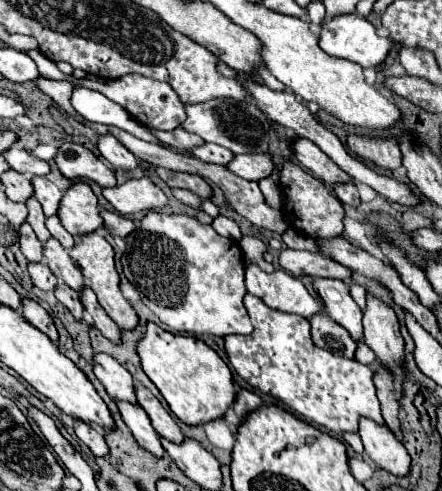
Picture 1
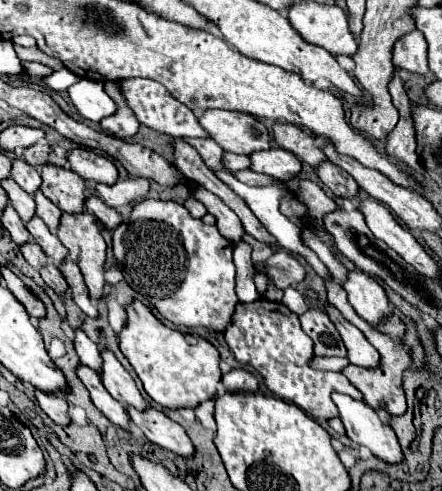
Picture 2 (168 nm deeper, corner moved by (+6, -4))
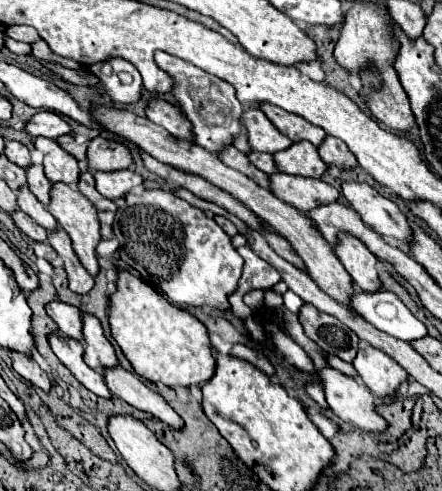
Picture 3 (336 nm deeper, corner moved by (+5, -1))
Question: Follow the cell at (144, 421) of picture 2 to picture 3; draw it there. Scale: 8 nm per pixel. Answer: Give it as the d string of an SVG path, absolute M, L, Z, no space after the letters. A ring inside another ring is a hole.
M118 365L118 367L106 367L104 379L106 379L108 389L120 399L128 401L132 407L152 413L156 419L164 421L166 425L174 429L182 427L182 419L176 415L176 411L164 401L162 395L158 395L144 381L140 381L138 375Z

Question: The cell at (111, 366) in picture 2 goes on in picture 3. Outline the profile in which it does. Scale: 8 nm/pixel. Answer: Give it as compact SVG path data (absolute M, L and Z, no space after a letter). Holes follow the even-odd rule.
M82 313L84 361L98 371L98 367L116 367L118 359L112 343L104 337L100 321L92 313Z

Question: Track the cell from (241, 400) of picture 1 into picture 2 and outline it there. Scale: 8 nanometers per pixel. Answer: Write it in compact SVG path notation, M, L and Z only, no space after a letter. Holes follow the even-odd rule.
M229 370L223 376L223 386L227 392L257 392L259 380L247 370Z

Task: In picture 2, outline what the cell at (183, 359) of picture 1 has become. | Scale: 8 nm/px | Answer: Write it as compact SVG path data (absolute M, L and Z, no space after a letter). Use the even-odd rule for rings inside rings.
M135 300L127 306L127 316L129 322L127 326L121 330L119 334L119 346L121 352L125 354L125 358L129 360L129 364L133 366L133 370L137 372L137 376L143 382L145 392L163 408L171 408L171 410L179 410L179 408L197 408L199 404L203 404L205 400L213 400L217 394L221 394L221 368L219 368L219 352L215 350L213 344L209 344L205 338L197 336L197 334L181 334L177 330L171 330L167 326L163 326L153 314L151 308L145 306L143 302Z

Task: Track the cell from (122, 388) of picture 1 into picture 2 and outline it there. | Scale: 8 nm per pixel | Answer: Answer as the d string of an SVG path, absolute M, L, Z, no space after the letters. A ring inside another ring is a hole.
M81 330L75 332L75 350L83 366L89 366L97 374L101 374L101 352L95 342L91 342Z

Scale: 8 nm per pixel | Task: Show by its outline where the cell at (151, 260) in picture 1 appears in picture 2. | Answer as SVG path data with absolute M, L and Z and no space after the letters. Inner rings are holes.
M141 200L133 206L129 222L123 222L113 230L113 252L117 268L123 272L125 282L145 300L157 314L177 328L207 328L223 332L233 324L233 310L237 306L235 296L235 266L233 244L225 240L217 226L205 226L201 220L191 218L185 206L163 200Z

